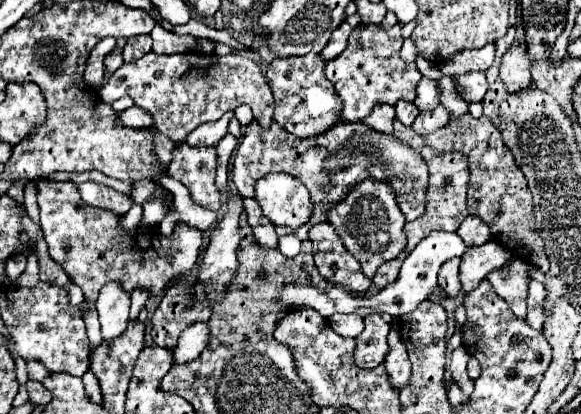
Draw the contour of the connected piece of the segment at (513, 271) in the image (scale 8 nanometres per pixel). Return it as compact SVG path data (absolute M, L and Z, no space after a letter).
M512 258L504 268L488 274L496 294L504 298L516 318L526 318L526 290L528 290L528 264L520 258Z

